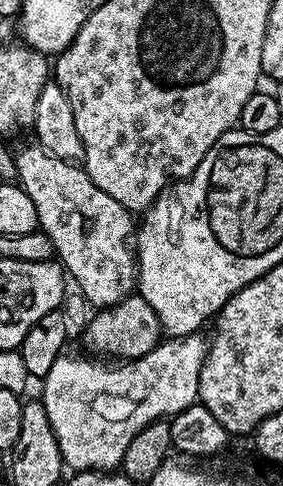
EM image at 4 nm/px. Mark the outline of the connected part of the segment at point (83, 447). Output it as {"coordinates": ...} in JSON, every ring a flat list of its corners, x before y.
{"coordinates":[[201,335,162,340,145,357,122,360,120,363,94,359,89,355,76,357,69,352,62,352,61,357,51,363,51,371,47,371,47,375,40,382,39,400,43,407,47,407,47,419,51,419,62,462,68,468,70,465,70,470,116,470,131,439,135,439,135,435,139,435,143,427,153,421,172,418,174,413,182,413,187,407,198,404,199,375,203,371,207,352,206,338,201,338]]}

